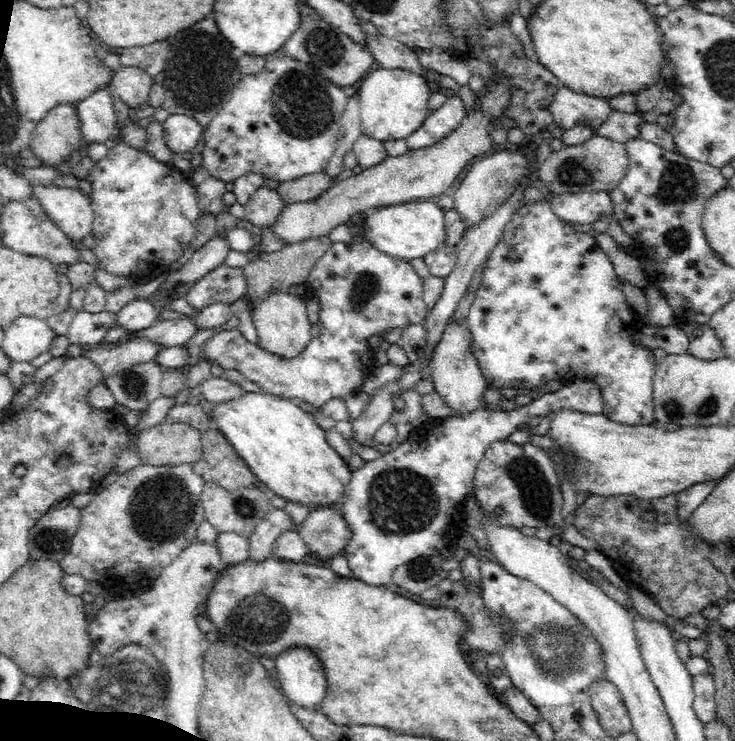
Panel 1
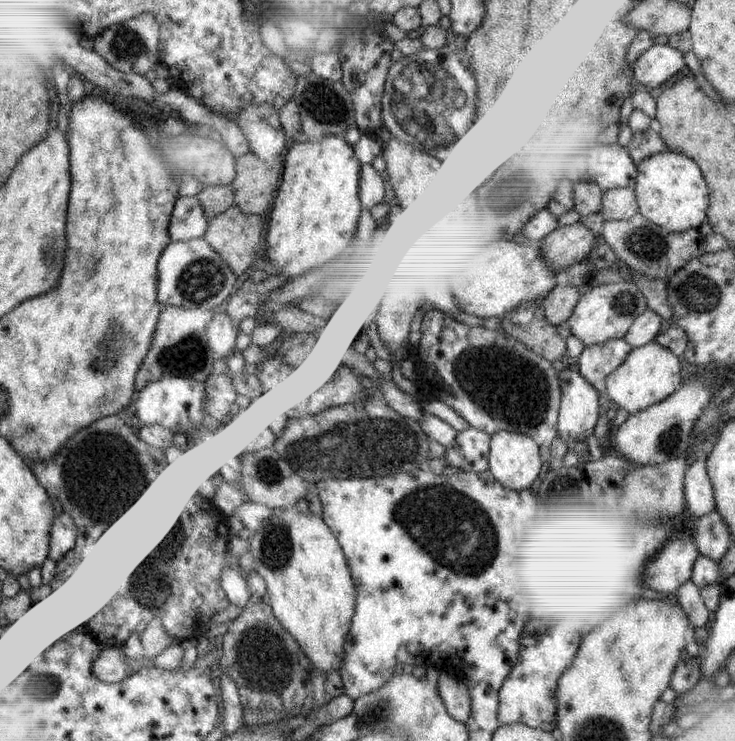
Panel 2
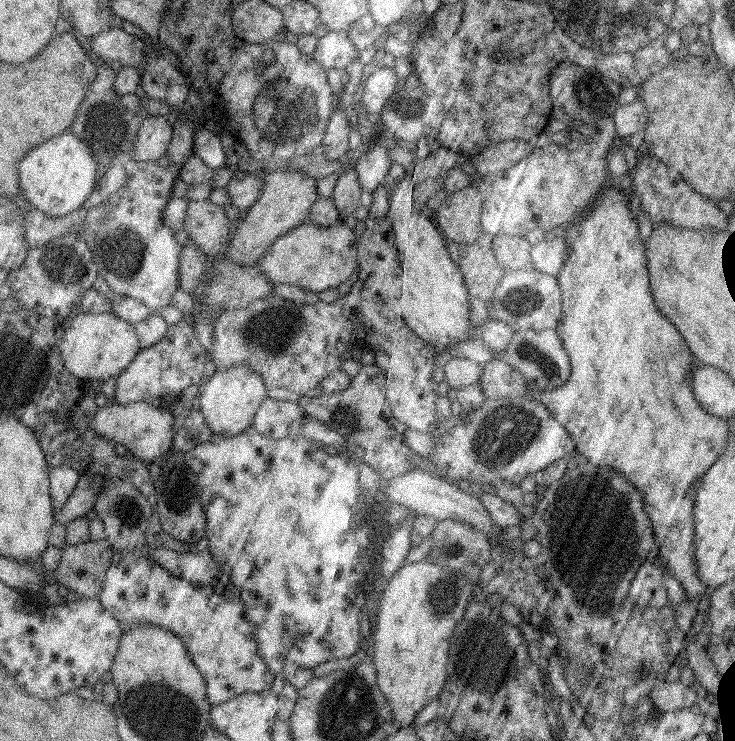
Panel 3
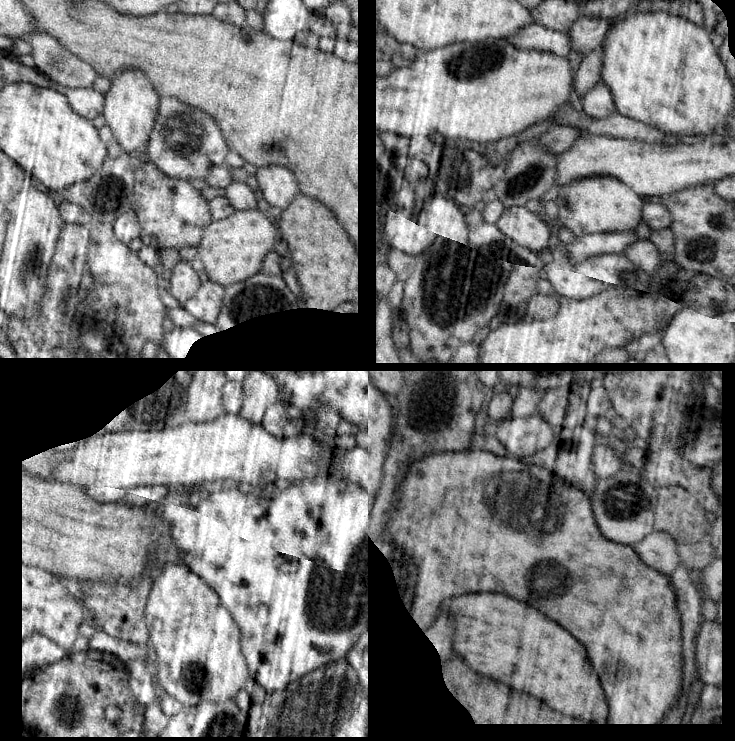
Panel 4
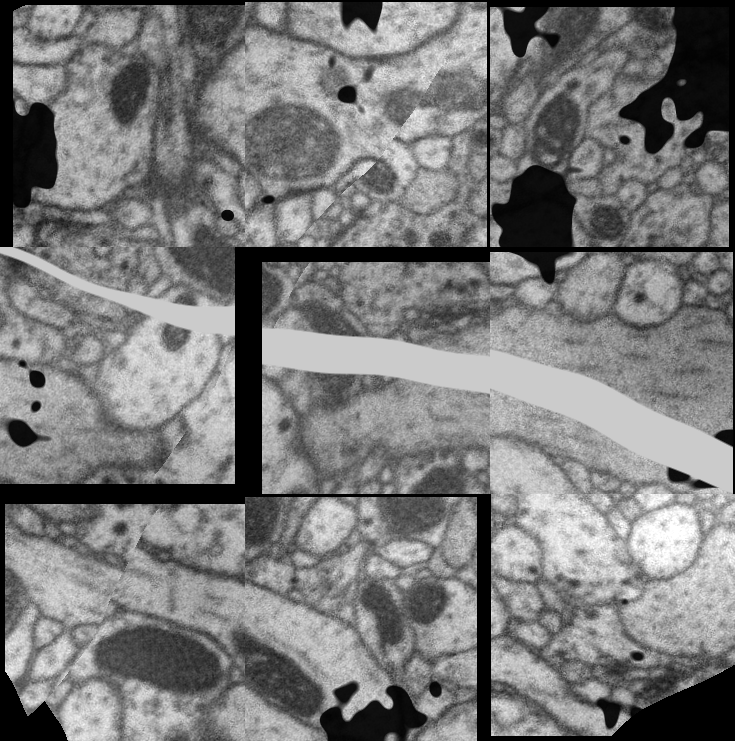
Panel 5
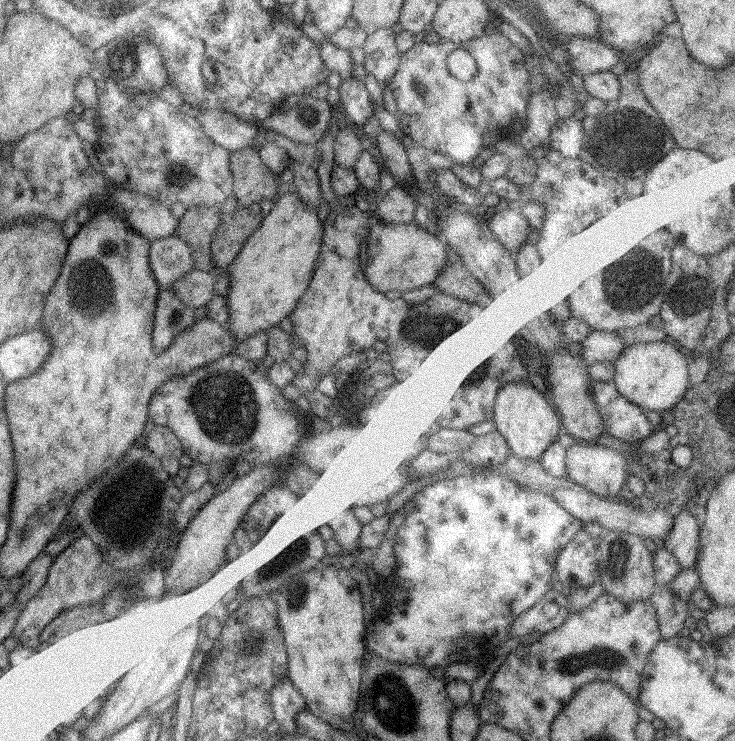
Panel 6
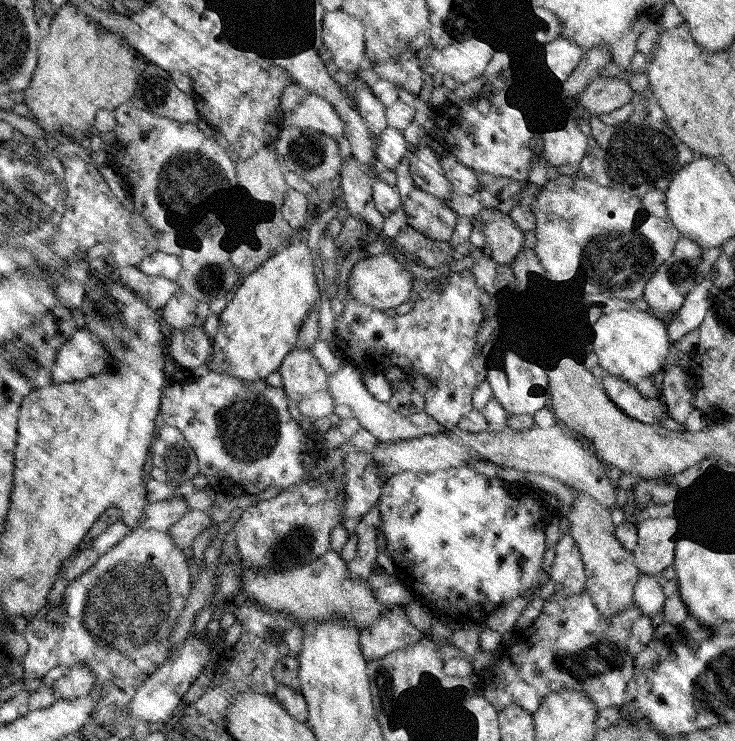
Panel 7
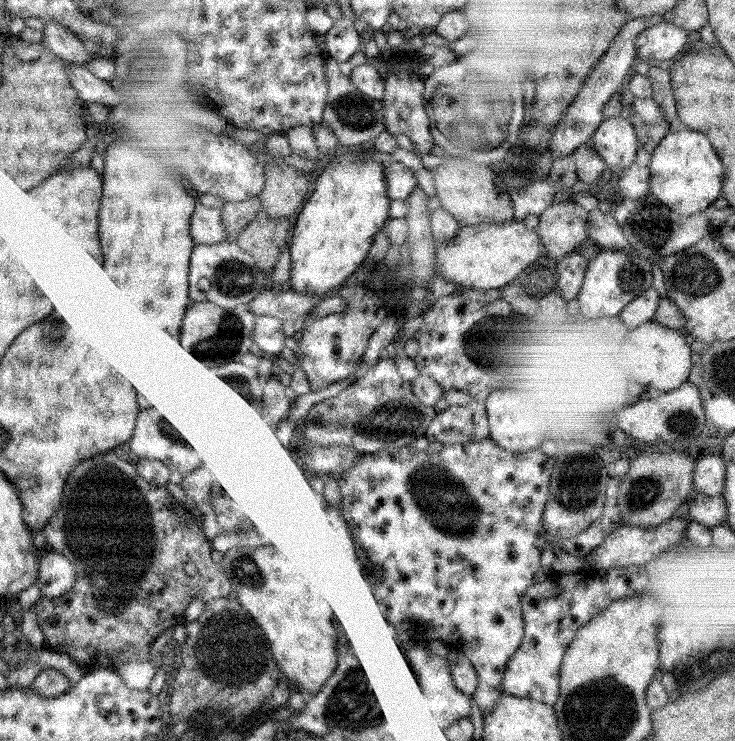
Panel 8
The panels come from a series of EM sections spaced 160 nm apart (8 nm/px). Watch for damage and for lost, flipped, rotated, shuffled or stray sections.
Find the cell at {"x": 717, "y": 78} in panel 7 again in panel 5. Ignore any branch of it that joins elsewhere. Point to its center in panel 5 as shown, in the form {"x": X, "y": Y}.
{"x": 704, "y": 612}

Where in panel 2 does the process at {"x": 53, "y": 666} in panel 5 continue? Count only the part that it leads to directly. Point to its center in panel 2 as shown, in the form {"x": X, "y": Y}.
{"x": 404, "y": 703}

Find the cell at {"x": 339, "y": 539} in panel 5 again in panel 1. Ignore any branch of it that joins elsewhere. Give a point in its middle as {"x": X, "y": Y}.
{"x": 404, "y": 232}

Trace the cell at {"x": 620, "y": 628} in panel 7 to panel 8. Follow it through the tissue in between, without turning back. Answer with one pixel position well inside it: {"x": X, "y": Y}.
{"x": 553, "y": 610}

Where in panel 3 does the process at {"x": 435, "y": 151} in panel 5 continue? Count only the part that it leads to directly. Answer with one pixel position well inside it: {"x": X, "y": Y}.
{"x": 548, "y": 256}

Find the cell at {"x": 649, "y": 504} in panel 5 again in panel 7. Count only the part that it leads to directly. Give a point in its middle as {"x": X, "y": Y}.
{"x": 564, "y": 145}

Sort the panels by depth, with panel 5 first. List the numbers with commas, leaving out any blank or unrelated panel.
5, 4, 2, 8, 3, 6, 1, 7

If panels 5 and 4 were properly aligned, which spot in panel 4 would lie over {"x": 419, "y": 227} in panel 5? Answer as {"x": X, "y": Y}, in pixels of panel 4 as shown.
{"x": 687, "y": 471}

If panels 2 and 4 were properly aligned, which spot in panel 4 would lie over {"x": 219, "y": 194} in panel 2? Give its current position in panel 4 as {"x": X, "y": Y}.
{"x": 695, "y": 556}

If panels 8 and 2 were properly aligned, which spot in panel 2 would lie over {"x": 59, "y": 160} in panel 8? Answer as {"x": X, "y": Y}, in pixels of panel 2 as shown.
{"x": 31, "y": 153}

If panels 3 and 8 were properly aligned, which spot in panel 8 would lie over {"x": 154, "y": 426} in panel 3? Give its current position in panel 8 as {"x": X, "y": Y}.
{"x": 606, "y": 428}

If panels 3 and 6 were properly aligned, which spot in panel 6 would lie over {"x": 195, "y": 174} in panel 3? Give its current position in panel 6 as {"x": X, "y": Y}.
{"x": 533, "y": 177}

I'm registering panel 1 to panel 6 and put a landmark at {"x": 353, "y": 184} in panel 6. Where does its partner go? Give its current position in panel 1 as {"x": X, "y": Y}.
{"x": 200, "y": 342}

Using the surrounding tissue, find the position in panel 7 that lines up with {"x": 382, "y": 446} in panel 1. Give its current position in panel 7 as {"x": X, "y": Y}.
{"x": 296, "y": 398}

